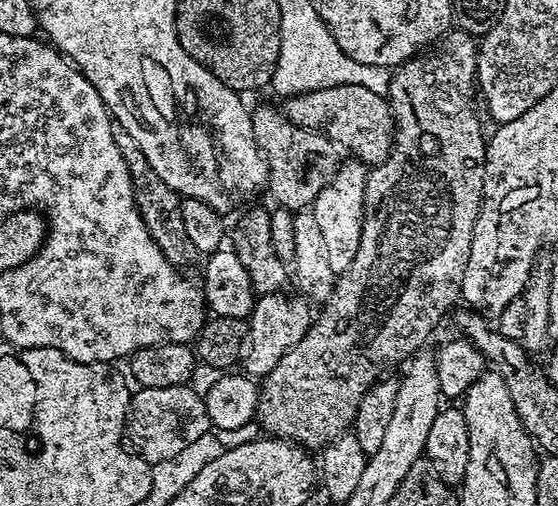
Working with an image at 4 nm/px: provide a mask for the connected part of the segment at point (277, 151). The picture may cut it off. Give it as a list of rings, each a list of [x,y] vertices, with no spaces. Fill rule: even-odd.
[[[262,106],[257,111],[251,113],[252,132],[258,145],[258,150],[262,153],[262,158],[266,161],[266,181],[268,191],[275,198],[277,205],[291,212],[307,209],[314,201],[318,193],[326,186],[331,174],[336,169],[334,153],[336,147],[329,138],[325,138],[316,130],[309,130],[303,126],[297,126],[292,120],[288,120],[281,109],[274,106]]]

